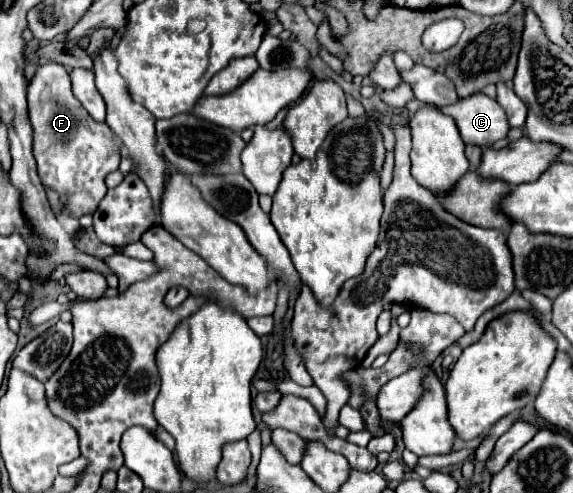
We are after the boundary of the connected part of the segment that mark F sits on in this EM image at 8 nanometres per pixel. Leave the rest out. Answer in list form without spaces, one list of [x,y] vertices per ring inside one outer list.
[[[48,62],[38,68],[28,84],[28,114],[36,138],[38,176],[44,188],[56,190],[62,198],[62,206],[70,214],[92,214],[106,194],[106,174],[118,170],[122,150],[120,140],[106,124],[94,122],[88,116],[72,94],[70,72],[58,62]]]

